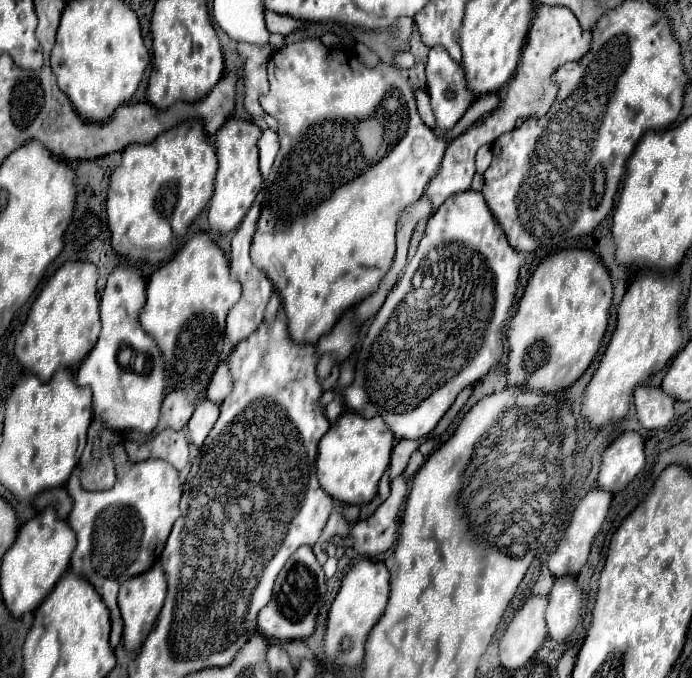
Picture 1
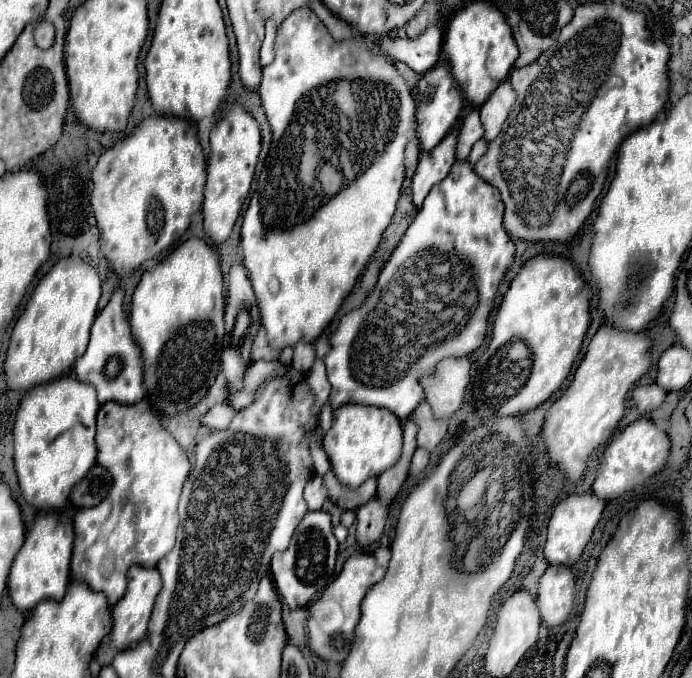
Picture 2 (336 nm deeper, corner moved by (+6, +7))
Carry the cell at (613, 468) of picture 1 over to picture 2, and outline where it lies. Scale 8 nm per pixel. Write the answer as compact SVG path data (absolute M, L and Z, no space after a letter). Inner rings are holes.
M640 418L628 424L620 436L616 436L604 450L598 466L596 480L592 484L592 492L602 500L612 500L622 496L624 492L636 488L638 484L646 482L650 476L658 474L670 456L670 438L664 430L660 430L652 420Z

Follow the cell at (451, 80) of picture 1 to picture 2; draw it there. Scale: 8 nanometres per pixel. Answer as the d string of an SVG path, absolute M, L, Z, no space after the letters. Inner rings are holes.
M438 64L426 74L422 74L418 88L416 88L416 130L422 150L432 150L454 126L454 122L460 116L462 110L462 96L458 90L458 84L454 82L454 76L450 74L450 68L446 64Z

